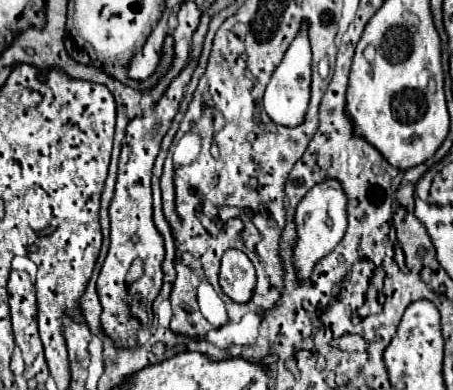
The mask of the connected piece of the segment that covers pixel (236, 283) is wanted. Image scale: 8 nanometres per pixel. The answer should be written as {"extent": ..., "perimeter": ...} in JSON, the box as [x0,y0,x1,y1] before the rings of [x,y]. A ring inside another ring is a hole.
{"extent":[219,250,255,304],"perimeter":[[[227,250],[221,260],[219,284],[221,290],[237,304],[247,304],[255,290],[255,266],[243,250]]]}

